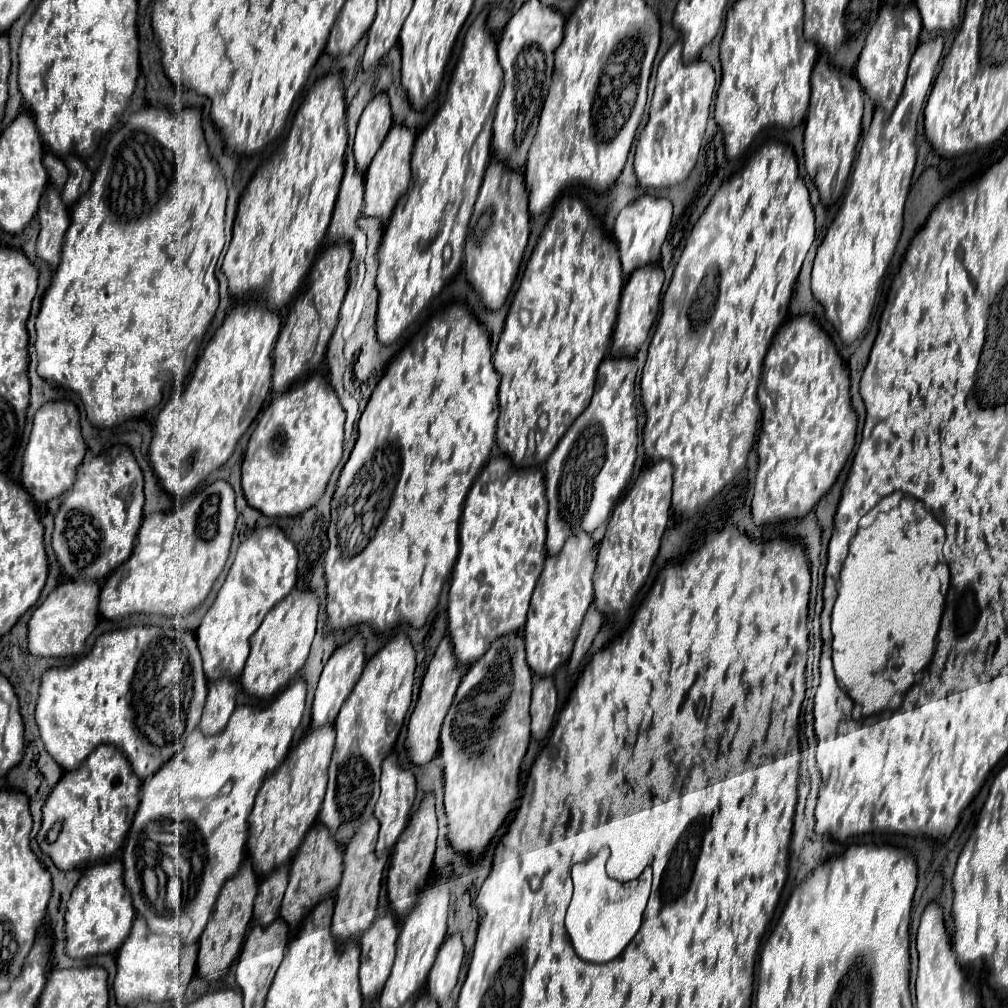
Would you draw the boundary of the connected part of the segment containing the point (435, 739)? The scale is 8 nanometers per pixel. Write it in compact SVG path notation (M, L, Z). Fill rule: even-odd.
M449 635L443 637L443 641L439 643L427 673L423 677L423 685L421 685L421 693L417 699L417 705L411 713L409 725L407 725L407 739L405 739L405 747L407 747L407 755L415 765L427 765L439 751L439 731L443 725L443 719L453 703L457 685L461 681L461 671L457 667L457 659L453 655L453 647L451 647L451 639Z

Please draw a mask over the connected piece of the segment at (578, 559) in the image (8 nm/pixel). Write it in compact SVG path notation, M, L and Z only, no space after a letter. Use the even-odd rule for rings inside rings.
M573 535L567 539L563 551L557 555L557 561L555 557L547 557L543 573L537 581L537 589L531 599L525 625L527 663L535 675L553 675L553 671L569 659L583 615L593 601L593 571L593 541L587 537L579 539Z

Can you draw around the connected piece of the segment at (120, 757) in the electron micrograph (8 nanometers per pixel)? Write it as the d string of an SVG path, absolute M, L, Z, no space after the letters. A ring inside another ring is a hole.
M99 745L79 769L67 771L47 797L43 805L43 825L37 833L41 851L49 855L59 869L77 869L83 863L95 863L113 855L123 847L123 841L131 827L135 809L139 805L139 787L141 779L133 773L127 757L113 745Z

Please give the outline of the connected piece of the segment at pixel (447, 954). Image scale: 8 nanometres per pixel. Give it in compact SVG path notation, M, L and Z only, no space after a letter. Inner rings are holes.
M455 933L451 937L445 939L445 943L441 945L435 965L429 973L429 981L427 981L427 989L431 993L431 997L435 997L435 1001L445 1001L451 991L457 985L459 979L459 971L463 965L463 941L461 941L461 933Z

